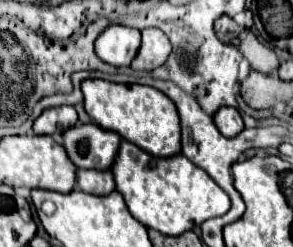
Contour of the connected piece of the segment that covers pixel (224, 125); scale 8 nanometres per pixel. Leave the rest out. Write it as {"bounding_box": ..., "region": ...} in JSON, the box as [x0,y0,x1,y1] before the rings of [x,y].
{"bounding_box":[214,106,244,138],"region":[[[222,106],[214,114],[214,124],[228,138],[232,138],[232,136],[236,136],[236,134],[240,134],[244,130],[244,122],[242,122],[240,112],[236,108],[230,108],[230,106]]]}

